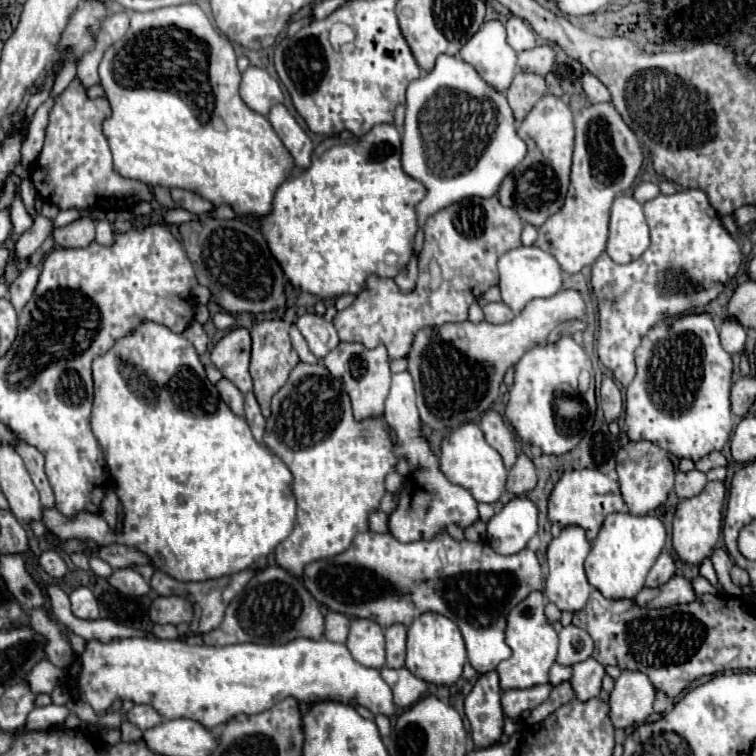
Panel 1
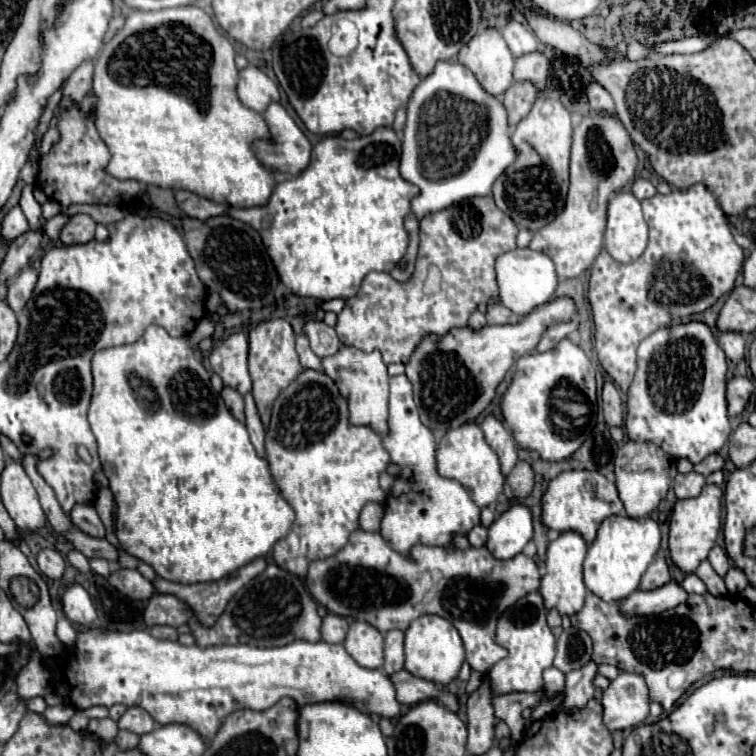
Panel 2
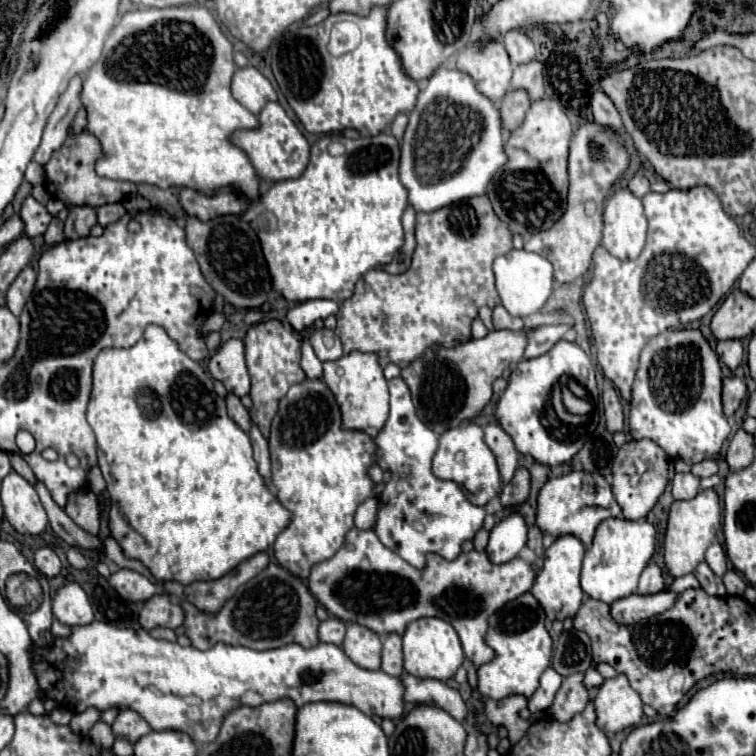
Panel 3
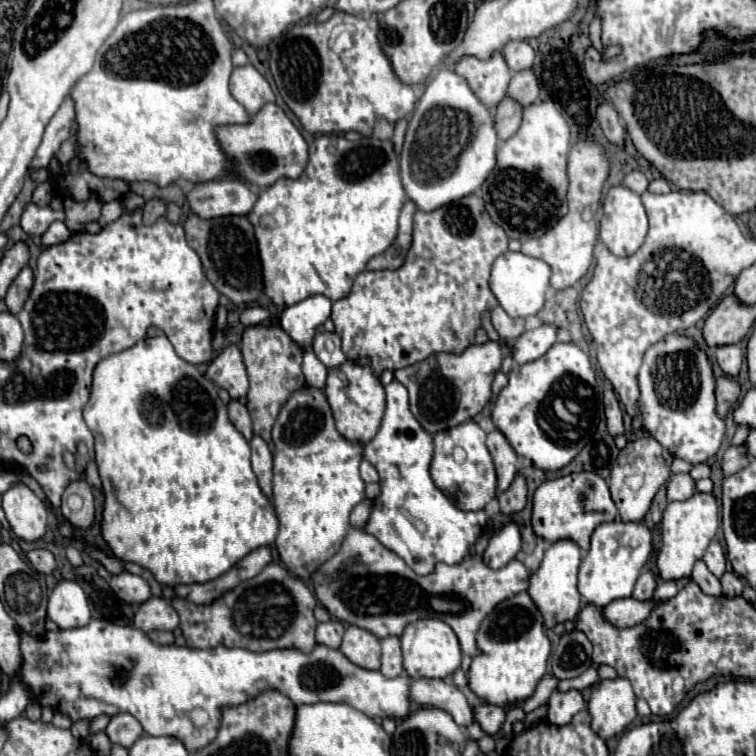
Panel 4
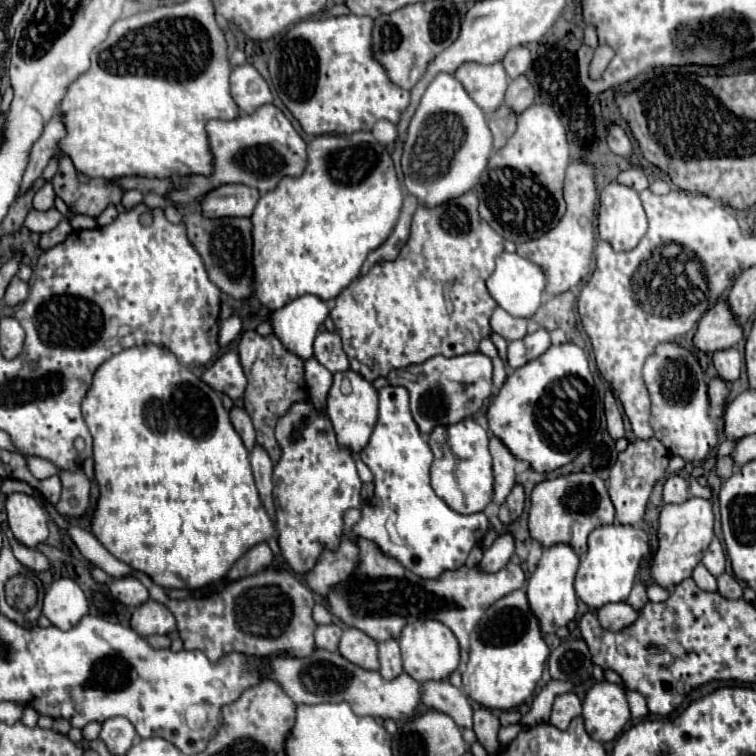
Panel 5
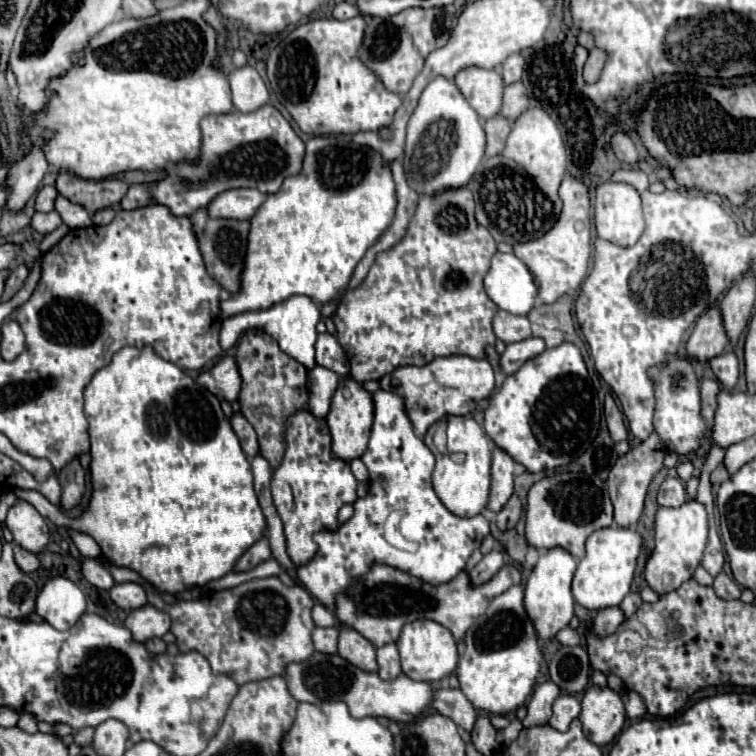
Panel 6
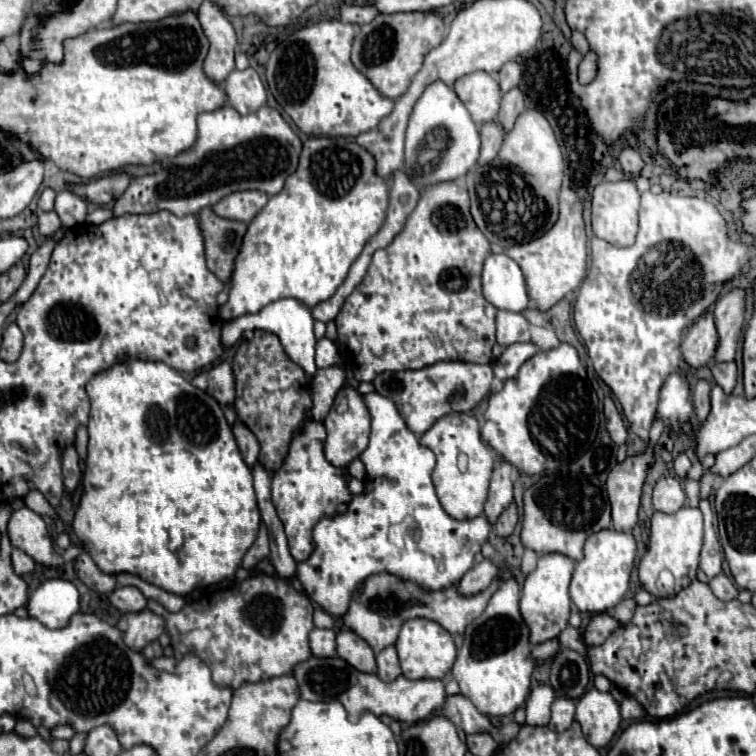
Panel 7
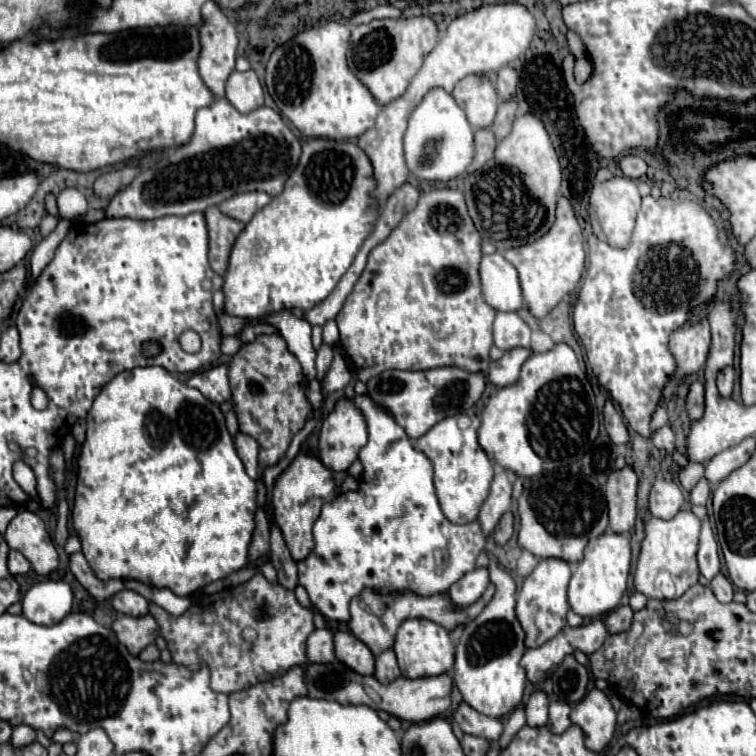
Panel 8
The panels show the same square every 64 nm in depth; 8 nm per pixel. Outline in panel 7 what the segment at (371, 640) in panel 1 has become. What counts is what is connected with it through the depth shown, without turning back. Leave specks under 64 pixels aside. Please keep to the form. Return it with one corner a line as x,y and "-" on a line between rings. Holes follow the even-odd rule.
344,630
336,636
338,644
338,656
346,660
350,666
354,666
360,672
376,672
376,660
372,648
360,640
352,630

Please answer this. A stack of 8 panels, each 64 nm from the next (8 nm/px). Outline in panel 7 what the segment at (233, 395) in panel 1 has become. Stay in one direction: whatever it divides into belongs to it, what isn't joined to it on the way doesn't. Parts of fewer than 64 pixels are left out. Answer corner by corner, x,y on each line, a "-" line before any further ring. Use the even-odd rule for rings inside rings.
236,422
234,424
234,438
238,442
238,448
240,448
240,454
244,458
244,462
248,464
248,468
252,470
256,460
258,460
258,452
260,452
260,444
256,440
256,436
252,436
252,432
242,424
242,422

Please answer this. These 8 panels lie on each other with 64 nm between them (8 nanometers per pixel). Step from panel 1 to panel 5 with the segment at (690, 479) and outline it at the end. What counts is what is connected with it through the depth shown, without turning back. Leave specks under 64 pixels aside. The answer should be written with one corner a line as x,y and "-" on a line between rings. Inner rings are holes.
670,474
664,482
664,504
682,504
688,500
688,480
678,474

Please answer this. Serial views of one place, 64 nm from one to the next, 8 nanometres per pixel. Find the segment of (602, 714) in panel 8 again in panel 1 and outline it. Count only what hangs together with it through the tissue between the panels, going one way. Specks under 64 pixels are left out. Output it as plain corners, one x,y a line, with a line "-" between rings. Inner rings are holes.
624,670
620,674
620,678
614,682
614,688
612,688
610,698
608,698
610,720
612,720
614,728
626,728
626,726
632,726
632,724
646,722
646,718
654,712
652,710
654,696
656,696
656,690
652,688
648,676
644,676
642,672
628,672
628,670

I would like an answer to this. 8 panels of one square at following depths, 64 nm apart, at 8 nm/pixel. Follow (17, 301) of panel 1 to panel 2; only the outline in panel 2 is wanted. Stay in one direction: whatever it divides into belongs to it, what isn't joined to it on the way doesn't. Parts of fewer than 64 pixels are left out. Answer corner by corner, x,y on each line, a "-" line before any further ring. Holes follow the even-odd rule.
26,266
10,284
8,284
8,306
14,310
14,314
20,314
22,308
26,306
34,286
36,286
38,272
32,266

